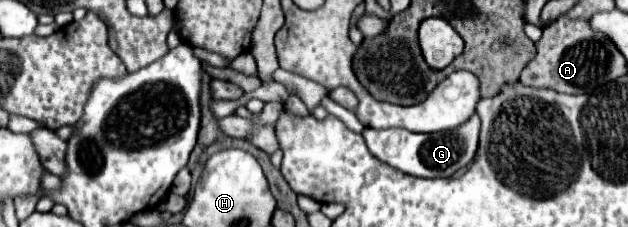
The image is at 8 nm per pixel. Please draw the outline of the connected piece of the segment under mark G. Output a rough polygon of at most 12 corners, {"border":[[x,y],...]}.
{"border":[[480,120],[450,132],[364,128],[378,160],[450,178],[474,158]]}

